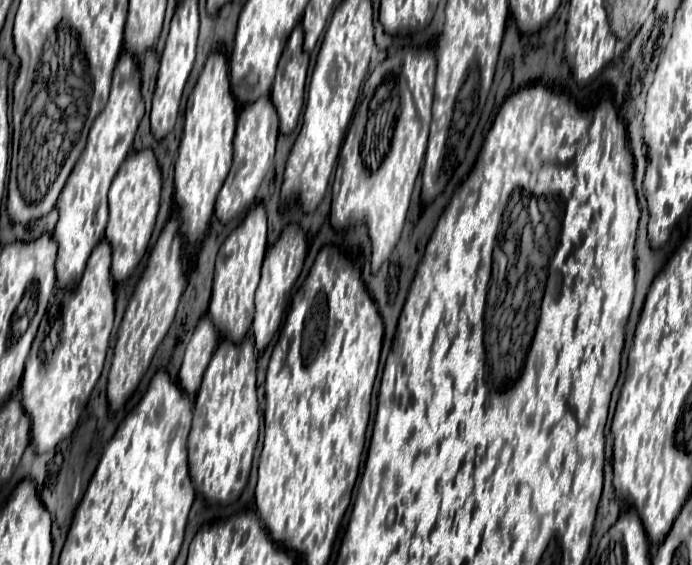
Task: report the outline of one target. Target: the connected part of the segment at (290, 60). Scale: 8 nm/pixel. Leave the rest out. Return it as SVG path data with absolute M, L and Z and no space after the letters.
M300 23L294 27L280 57L270 99L280 117L280 133L292 133L304 105L304 85L308 75L308 53L302 49L304 33Z

